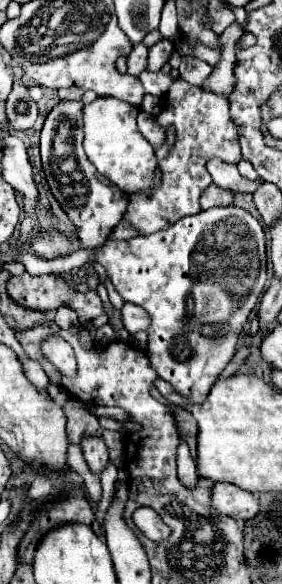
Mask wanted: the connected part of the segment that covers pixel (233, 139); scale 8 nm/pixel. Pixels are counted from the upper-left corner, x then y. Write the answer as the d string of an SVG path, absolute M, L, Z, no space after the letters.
M177 81L167 91L163 99L163 109L155 115L155 123L165 131L173 127L175 143L169 145L167 141L163 141L163 145L155 149L157 167L161 169L157 189L153 189L151 193L135 191L129 195L123 219L133 229L137 229L139 235L167 229L181 217L197 215L201 211L199 197L213 183L205 167L209 159L221 159L225 163L239 163L241 159L237 125L229 115L229 101L221 95L197 89L185 81Z

